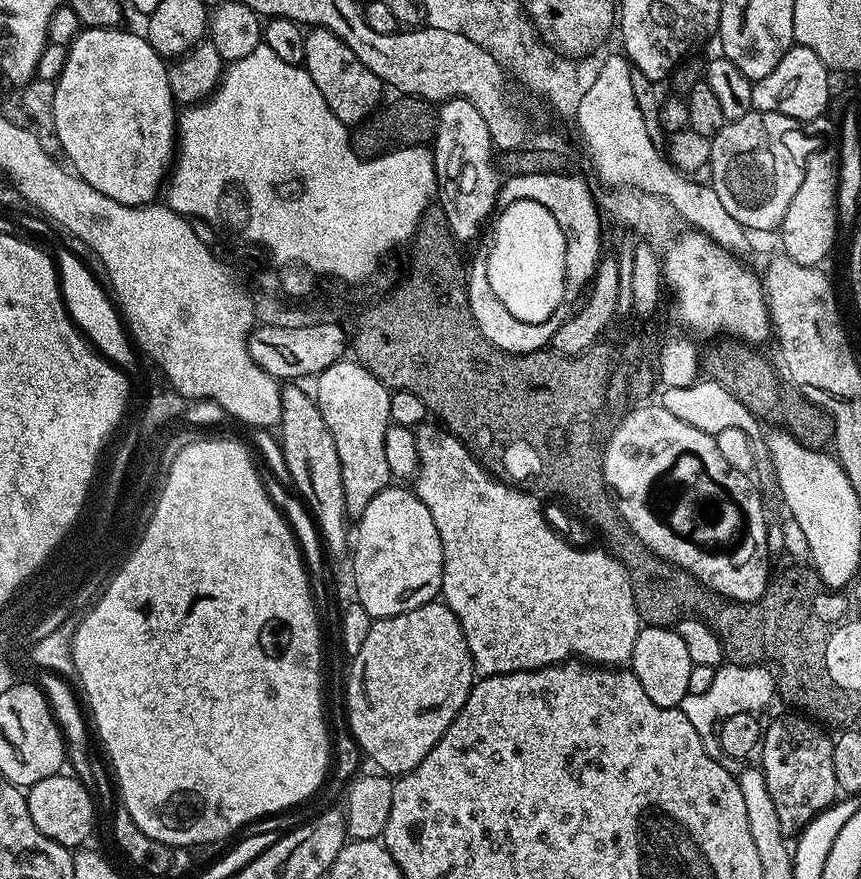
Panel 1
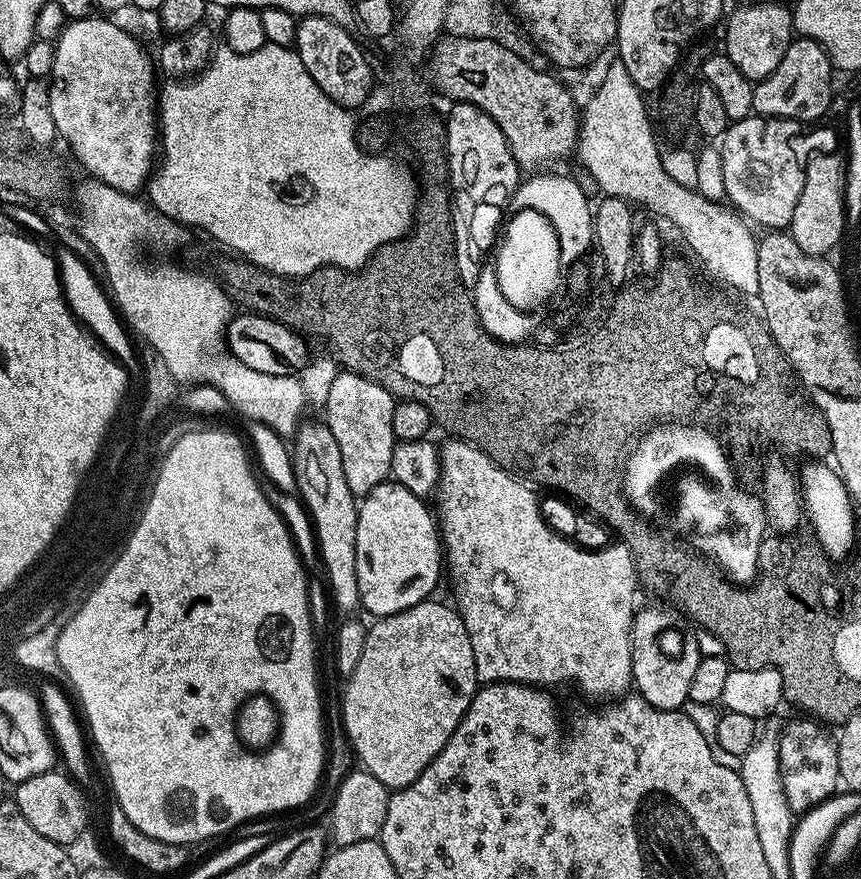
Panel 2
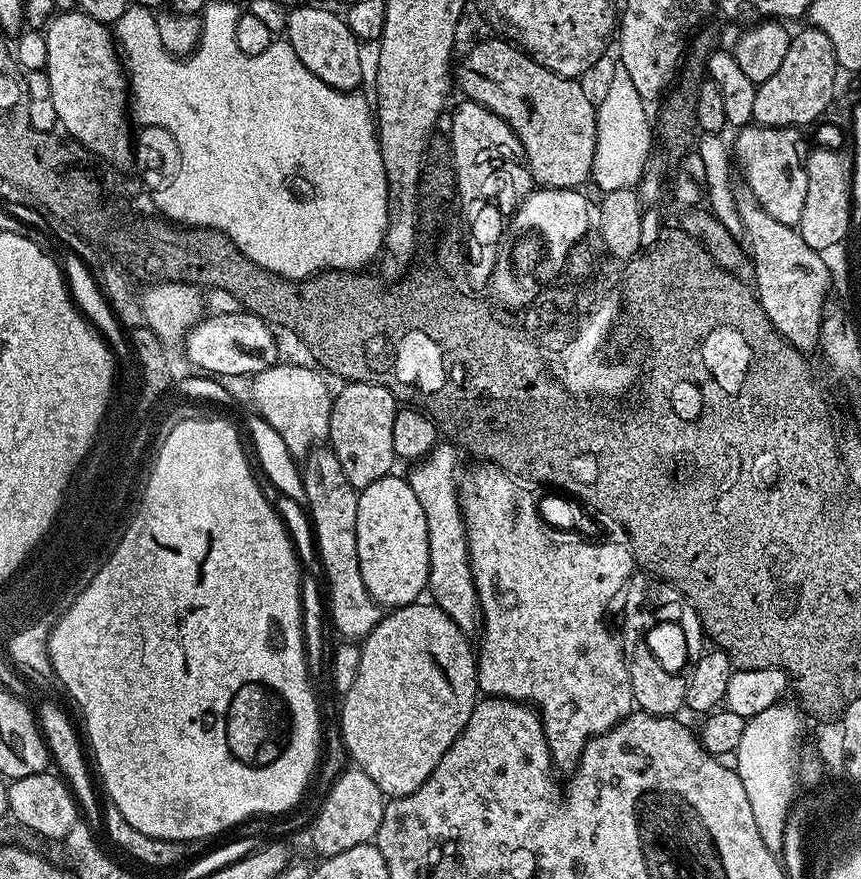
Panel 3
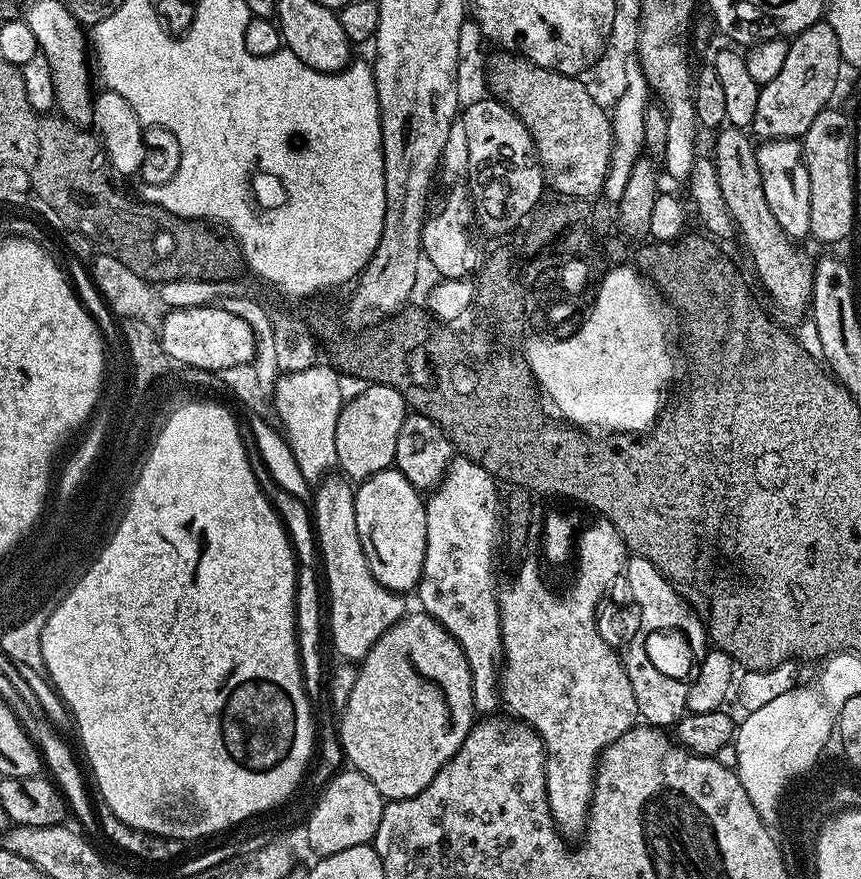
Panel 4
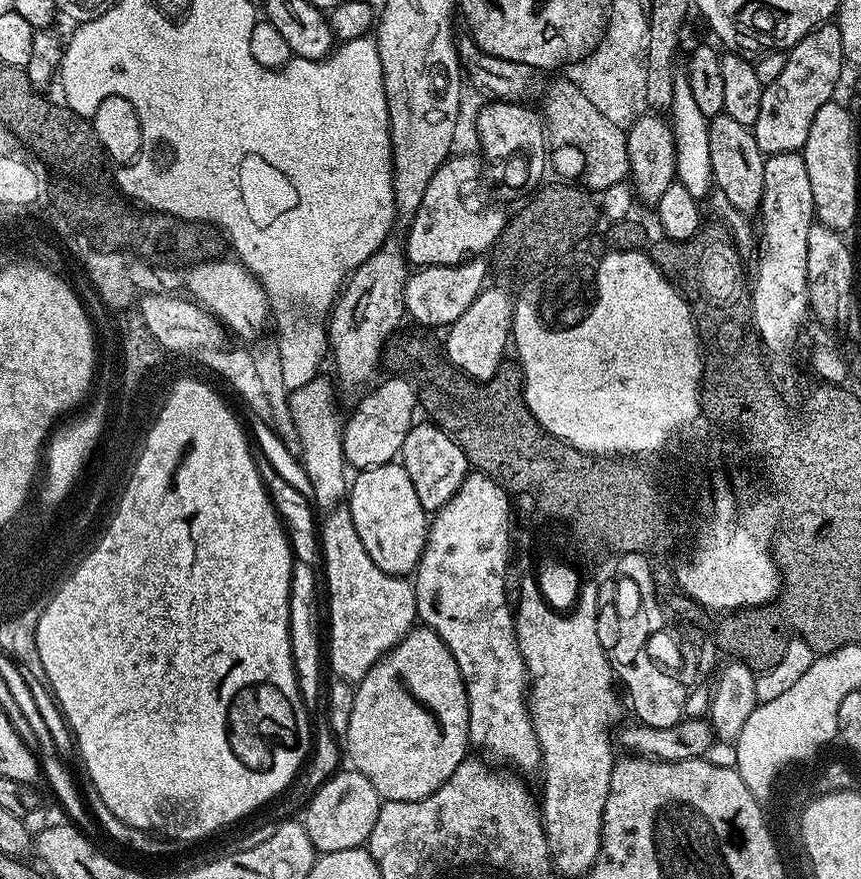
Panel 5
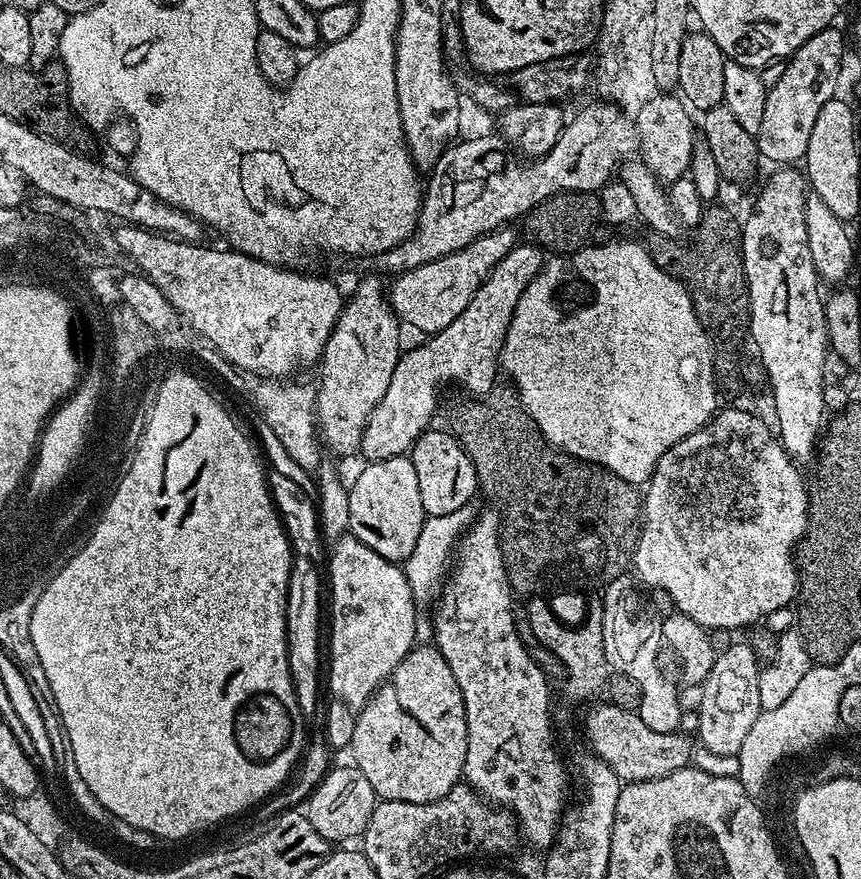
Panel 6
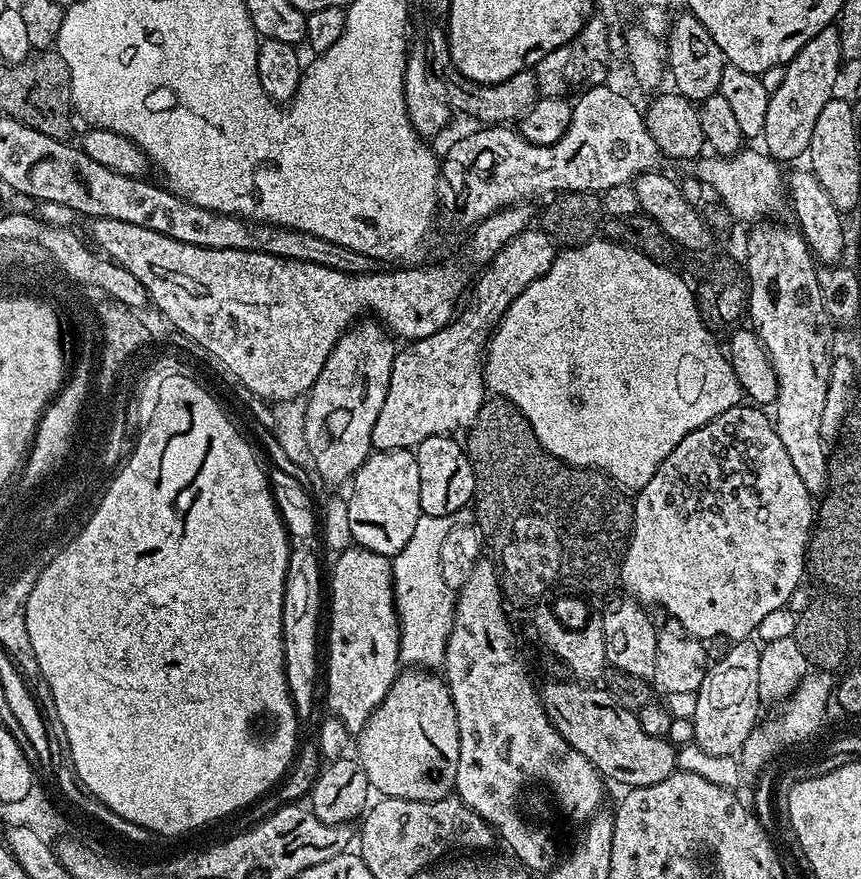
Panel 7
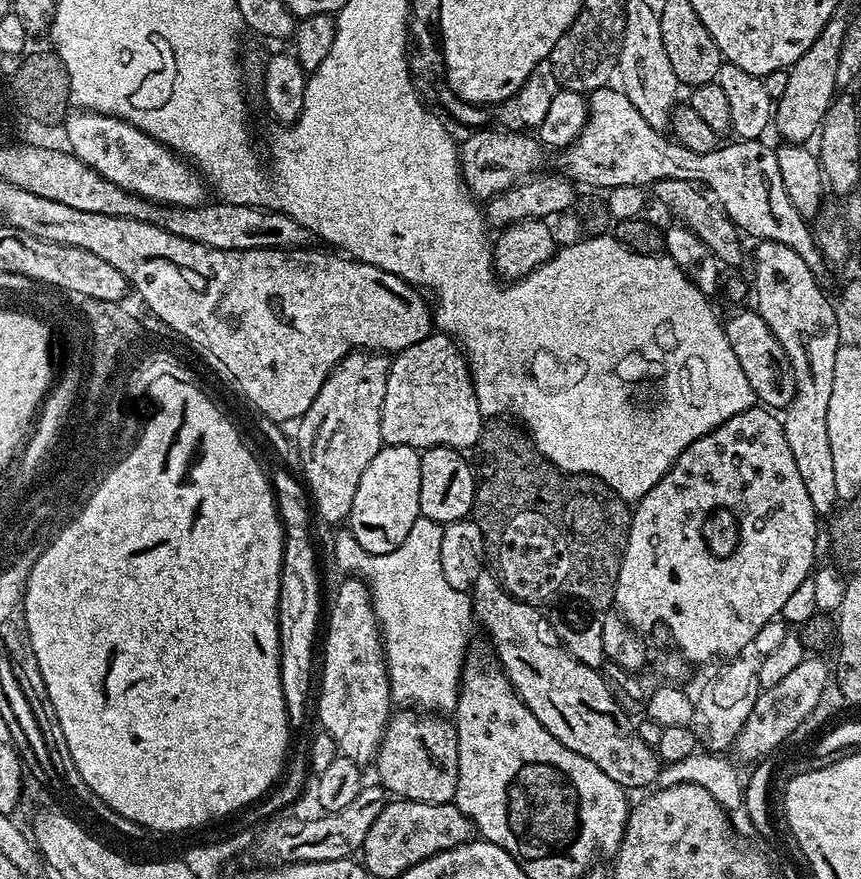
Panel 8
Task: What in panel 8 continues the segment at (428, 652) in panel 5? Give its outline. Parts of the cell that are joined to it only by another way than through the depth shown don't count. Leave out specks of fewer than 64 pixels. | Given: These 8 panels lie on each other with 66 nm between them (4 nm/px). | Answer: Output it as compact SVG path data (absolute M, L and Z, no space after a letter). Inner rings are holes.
M400 710L389 719L384 729L384 739L380 741L380 751L376 753L374 769L380 775L379 783L393 797L417 800L423 804L450 804L456 799L458 786L458 738L456 726L451 719L440 714L425 714L420 710Z

